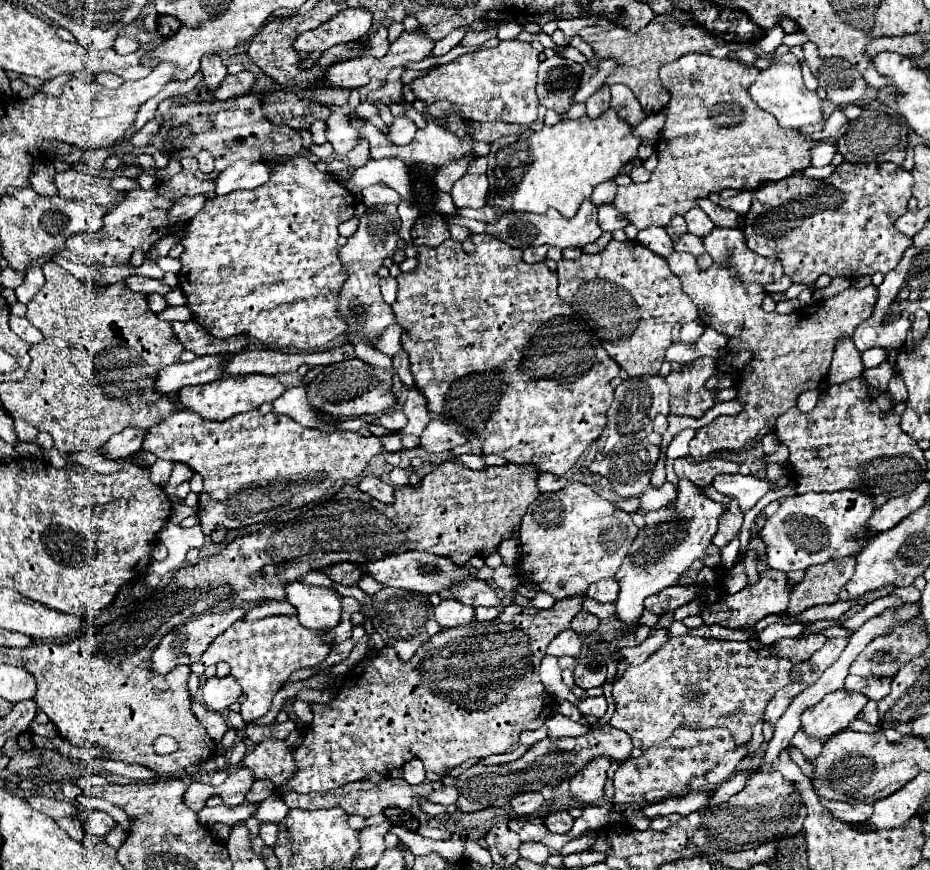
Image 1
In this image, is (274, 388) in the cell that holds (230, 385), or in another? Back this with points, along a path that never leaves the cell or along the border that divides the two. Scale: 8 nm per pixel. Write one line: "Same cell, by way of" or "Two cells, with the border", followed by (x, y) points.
Same cell, by way of (264, 386)

